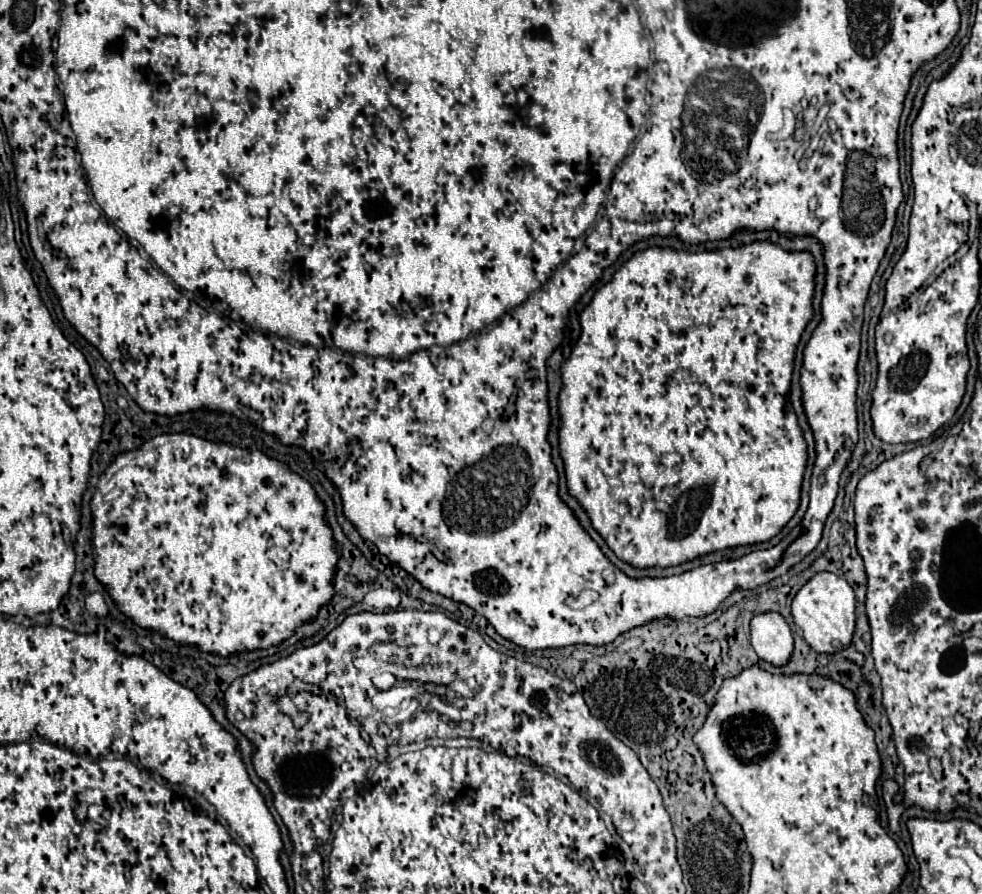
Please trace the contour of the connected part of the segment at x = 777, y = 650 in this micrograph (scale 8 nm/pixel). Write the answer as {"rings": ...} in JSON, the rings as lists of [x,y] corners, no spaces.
{"rings":[[[763,612],[751,618],[751,644],[759,658],[783,666],[793,652],[793,634],[779,612]]]}

